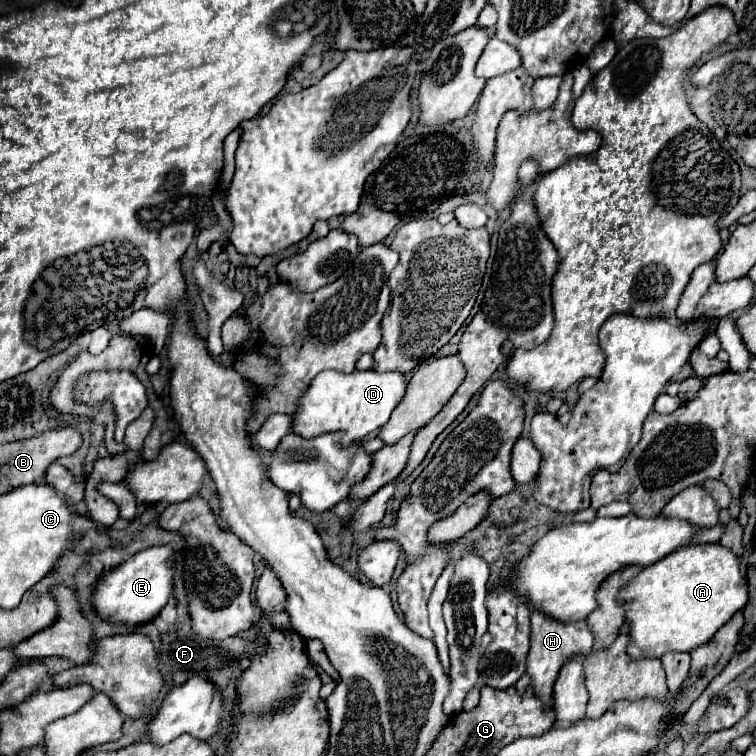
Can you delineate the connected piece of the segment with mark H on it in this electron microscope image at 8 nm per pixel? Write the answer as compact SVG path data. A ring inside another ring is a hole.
M532 609L532 637L530 637L530 653L528 653L528 675L532 677L532 687L536 695L540 695L546 705L552 701L552 685L560 671L560 665L572 655L586 655L592 649L592 633L586 621L558 621L546 615L540 609Z

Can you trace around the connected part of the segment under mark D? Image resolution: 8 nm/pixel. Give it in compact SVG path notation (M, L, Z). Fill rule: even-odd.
M376 369L368 371L352 371L352 373L340 373L340 371L324 371L314 377L312 385L300 399L300 409L294 415L294 427L292 431L300 437L312 439L324 433L332 431L344 431L342 445L350 445L370 431L382 427L396 405L406 395L406 377L398 371L386 371L380 373Z

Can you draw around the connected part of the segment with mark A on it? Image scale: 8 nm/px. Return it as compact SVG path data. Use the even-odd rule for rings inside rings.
M700 543L686 545L684 549L672 551L656 565L642 569L636 579L620 593L620 599L626 603L626 619L632 625L628 653L634 659L640 657L662 657L668 651L692 651L696 645L704 645L720 625L724 625L736 611L740 611L748 601L746 579L740 571L738 557L720 543Z

